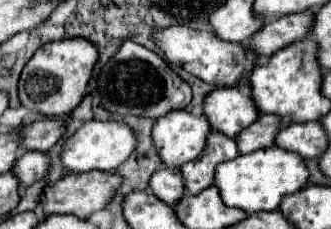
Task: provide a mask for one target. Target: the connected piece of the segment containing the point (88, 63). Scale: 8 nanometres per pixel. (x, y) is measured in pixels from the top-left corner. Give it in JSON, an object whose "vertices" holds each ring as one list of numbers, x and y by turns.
{"vertices":[[63,39,39,47,19,77,17,89,21,105,41,115,69,115,87,93,87,81,91,77,95,61,97,49,85,39]]}

